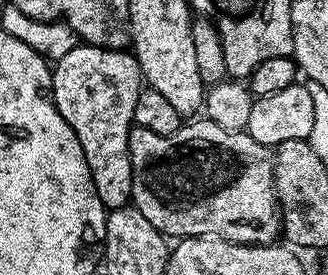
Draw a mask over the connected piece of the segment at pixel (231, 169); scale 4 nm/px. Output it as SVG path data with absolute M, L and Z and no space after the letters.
M202 120L186 121L177 129L175 141L134 125L129 132L129 159L133 169L132 205L160 234L169 240L214 234L241 246L272 246L282 237L283 223L277 205L277 179L273 177L274 155L270 147L256 142L247 132L219 128Z

